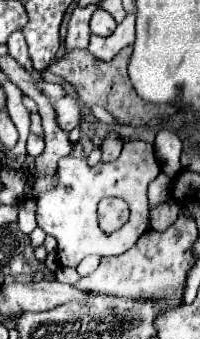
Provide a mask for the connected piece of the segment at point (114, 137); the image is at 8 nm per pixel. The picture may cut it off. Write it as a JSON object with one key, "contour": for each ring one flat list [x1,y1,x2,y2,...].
{"contour":[[115,130,107,132,107,136,103,140,103,160,105,162,115,160,121,154,121,144,123,144,123,140,121,140,119,132,115,132]]}

